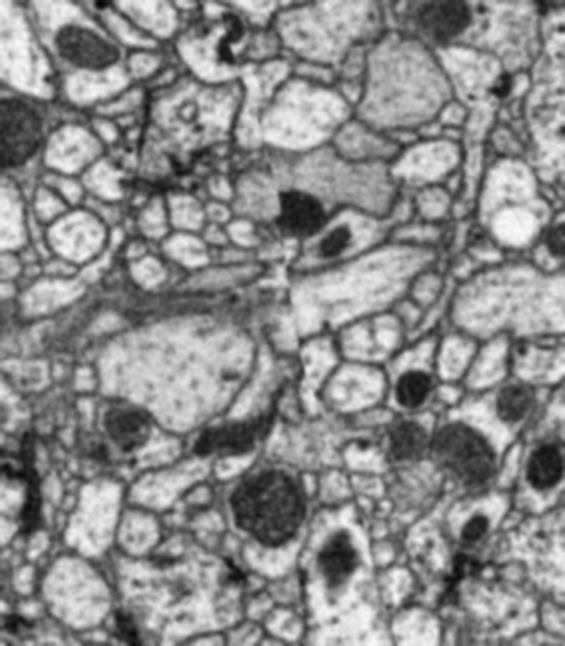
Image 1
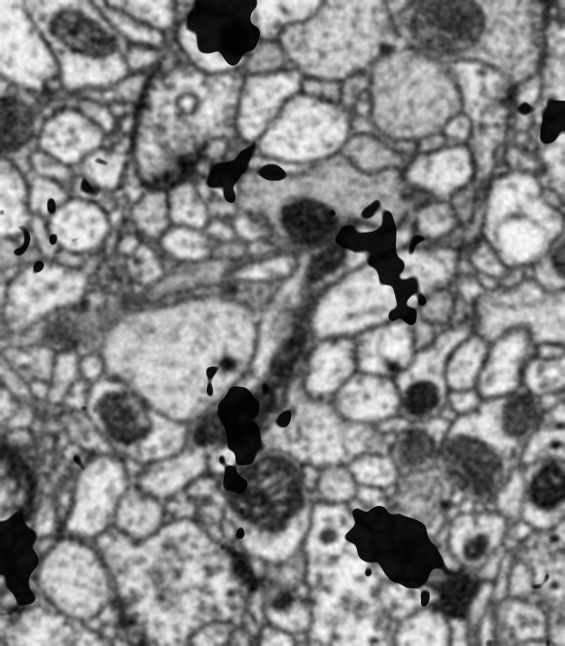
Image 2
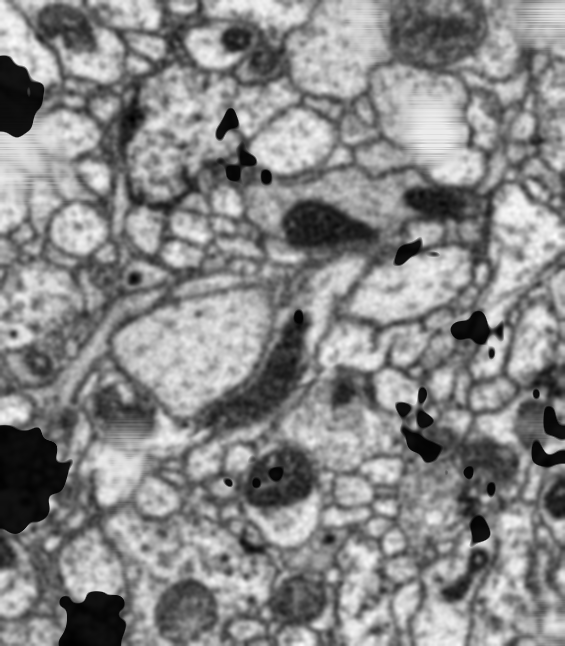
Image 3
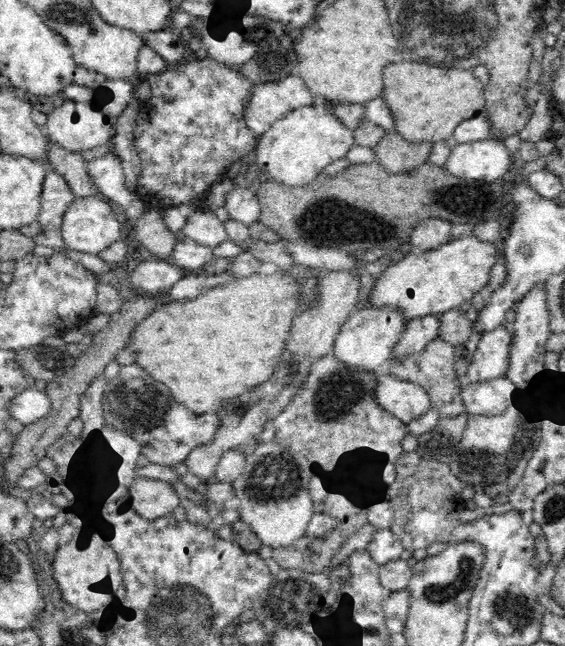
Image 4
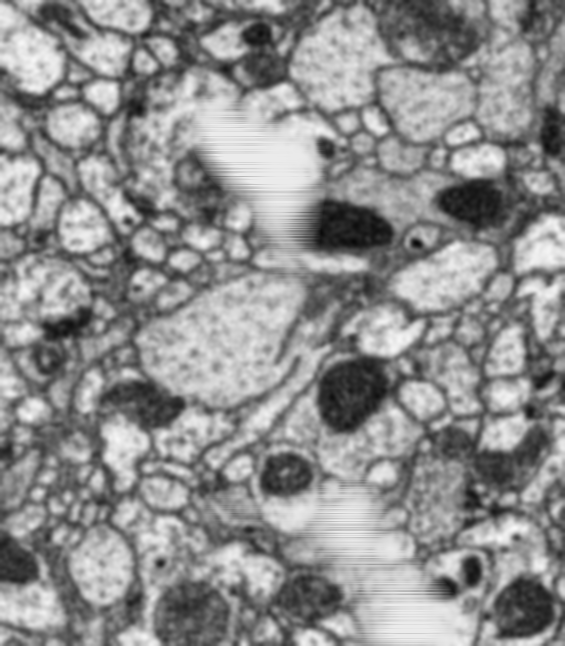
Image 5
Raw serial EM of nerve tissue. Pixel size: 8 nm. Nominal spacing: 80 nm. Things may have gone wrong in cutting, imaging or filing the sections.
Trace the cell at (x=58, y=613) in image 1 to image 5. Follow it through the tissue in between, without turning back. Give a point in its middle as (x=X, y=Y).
(x=103, y=567)

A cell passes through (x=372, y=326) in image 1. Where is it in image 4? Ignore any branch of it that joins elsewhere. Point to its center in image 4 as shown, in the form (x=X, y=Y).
(x=422, y=330)

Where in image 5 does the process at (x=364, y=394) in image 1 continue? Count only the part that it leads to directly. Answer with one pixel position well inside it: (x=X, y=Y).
(x=426, y=401)

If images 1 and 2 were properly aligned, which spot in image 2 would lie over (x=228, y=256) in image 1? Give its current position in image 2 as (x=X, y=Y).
(x=224, y=246)

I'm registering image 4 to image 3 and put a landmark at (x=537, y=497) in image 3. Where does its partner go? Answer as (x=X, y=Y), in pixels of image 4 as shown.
(x=528, y=500)

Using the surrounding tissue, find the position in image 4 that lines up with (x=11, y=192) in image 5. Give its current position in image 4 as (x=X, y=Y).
(x=21, y=190)

